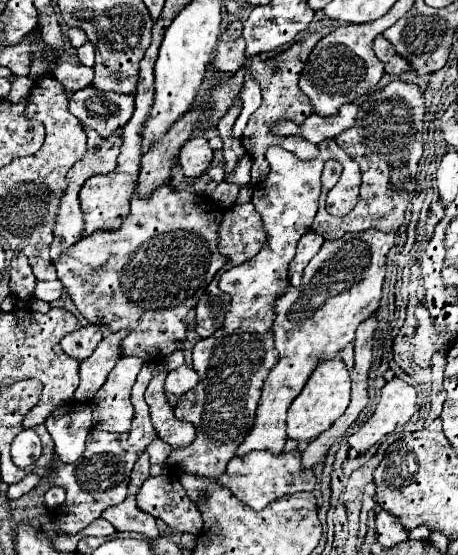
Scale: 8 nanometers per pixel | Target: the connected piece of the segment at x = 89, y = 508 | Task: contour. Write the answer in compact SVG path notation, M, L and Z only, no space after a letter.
M146 363L142 367L138 379L136 379L134 389L132 389L132 403L136 407L136 417L134 417L132 429L128 433L110 435L106 431L92 429L88 433L86 451L78 463L64 465L62 461L54 461L52 471L50 471L52 473L50 483L66 489L66 501L56 511L58 525L60 525L64 535L80 533L86 525L90 525L94 519L98 519L106 507L118 505L126 499L126 487L130 481L130 471L132 471L136 459L140 457L140 453L144 453L148 441L156 439L156 431L152 429L152 423L150 423L148 405L144 401L144 391L152 379L152 369L154 369L154 365Z

